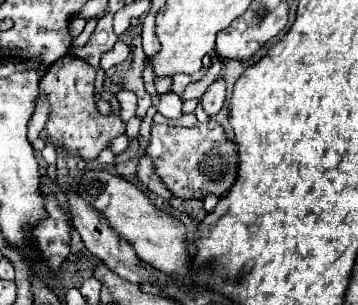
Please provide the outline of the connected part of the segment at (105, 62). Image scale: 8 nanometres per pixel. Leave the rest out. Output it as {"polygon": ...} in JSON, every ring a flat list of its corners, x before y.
{"polygon":[[117,41,111,51,101,55,101,69,109,71,113,65,119,65,121,61,125,61,127,55,129,55,129,47,123,41]]}

